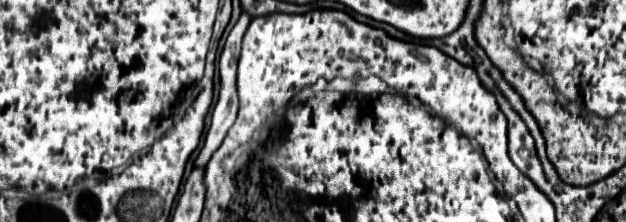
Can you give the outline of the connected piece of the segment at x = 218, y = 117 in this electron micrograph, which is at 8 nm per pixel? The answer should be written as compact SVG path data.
M220 74L220 96L212 110L212 122L210 122L210 130L206 134L206 142L194 162L196 168L204 168L208 164L208 160L212 158L212 154L218 150L226 132L230 130L230 126L236 120L236 112L238 112L236 74Z

